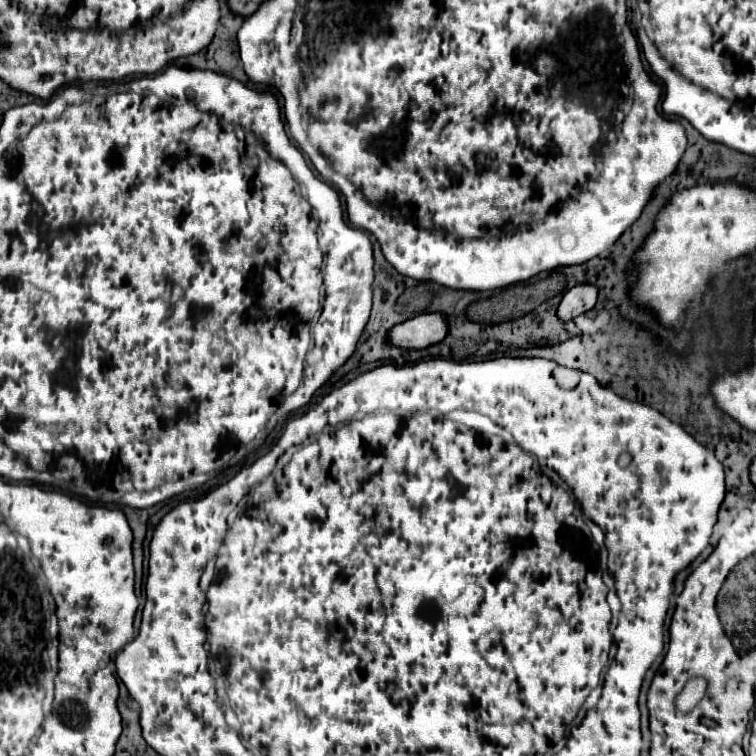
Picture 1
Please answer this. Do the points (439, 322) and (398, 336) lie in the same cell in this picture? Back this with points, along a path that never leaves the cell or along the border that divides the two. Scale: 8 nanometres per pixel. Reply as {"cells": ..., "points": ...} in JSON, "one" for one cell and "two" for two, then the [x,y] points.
{"cells":"one","points":[[418,335]]}

